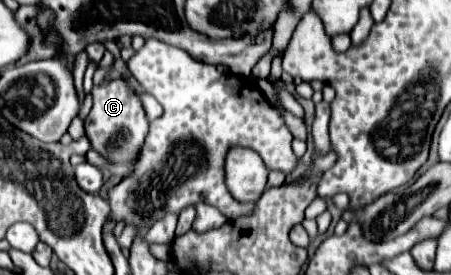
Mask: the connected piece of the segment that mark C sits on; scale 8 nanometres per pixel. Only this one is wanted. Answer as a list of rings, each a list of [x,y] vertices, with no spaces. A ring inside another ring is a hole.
[[[111,78],[105,84],[93,86],[91,94],[93,106],[85,118],[85,134],[91,142],[91,150],[99,152],[113,164],[135,164],[149,130],[141,98],[127,86],[123,78]]]

